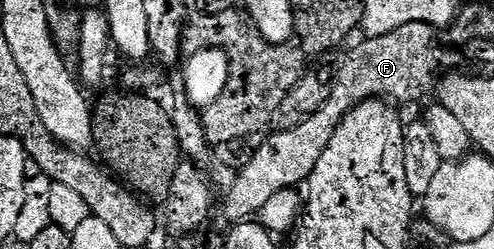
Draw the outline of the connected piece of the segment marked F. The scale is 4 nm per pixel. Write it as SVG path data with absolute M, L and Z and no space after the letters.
M404 23L388 35L366 37L342 61L329 82L324 103L311 117L291 129L271 132L250 153L248 160L233 175L234 183L222 203L222 211L229 223L249 220L259 214L269 199L278 192L301 186L312 175L320 155L328 147L339 123L361 101L385 99L387 102L414 101L422 89L430 85L438 65L446 61L446 53L434 38L435 26L424 23Z

